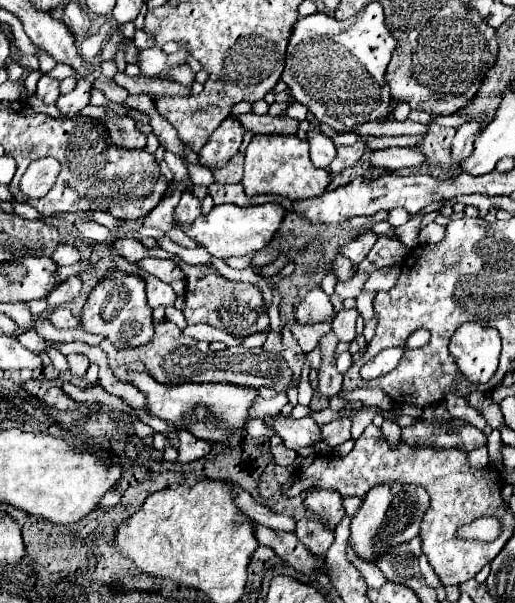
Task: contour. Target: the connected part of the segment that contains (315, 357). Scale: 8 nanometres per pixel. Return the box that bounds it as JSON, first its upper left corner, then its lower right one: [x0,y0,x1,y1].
[301,344,321,369]

